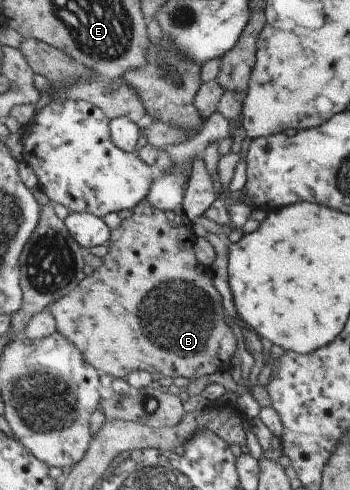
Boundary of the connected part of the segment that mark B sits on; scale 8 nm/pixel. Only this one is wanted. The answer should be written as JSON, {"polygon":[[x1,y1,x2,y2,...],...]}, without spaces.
{"polygon":[[144,200,138,204,133,211,132,216,123,220,119,229,112,230,111,240,109,241,110,254,103,258,103,264,94,270,90,277,87,277,74,291,60,300,56,300,50,307,52,316,56,318,57,331,68,338,68,342,72,342,86,358,86,362,90,366,94,366,98,371,110,375,112,378,128,378,138,370,150,372,155,378,162,383,167,383,173,378,192,378,198,379,201,376,210,376,216,371,229,370,231,368,230,360,236,353,236,334,231,332,226,312,224,312,224,304,222,304,222,294,218,292,218,288,214,286,212,273,208,266,199,262,196,254,192,252,194,242,196,242,196,234,192,230,192,222,184,215,184,224,172,224,170,214,154,208,148,200]]}

